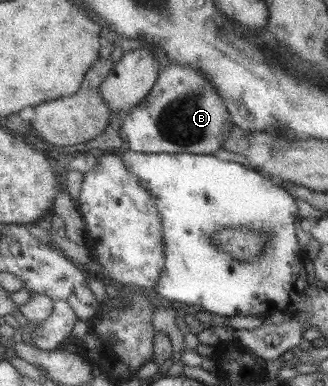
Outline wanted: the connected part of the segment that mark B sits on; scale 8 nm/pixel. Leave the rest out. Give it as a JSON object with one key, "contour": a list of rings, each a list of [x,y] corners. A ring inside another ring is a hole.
{"contour":[[[169,63],[163,68],[146,97],[129,111],[129,115],[122,115],[118,135],[123,143],[123,149],[140,153],[216,153],[222,147],[222,141],[230,133],[232,121],[230,114],[220,100],[216,88],[212,86],[206,76],[190,68],[186,64]]]}

